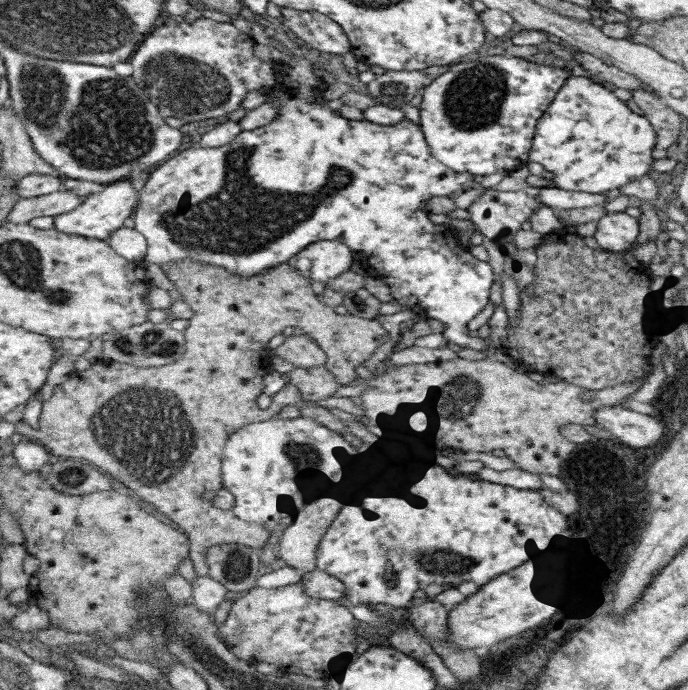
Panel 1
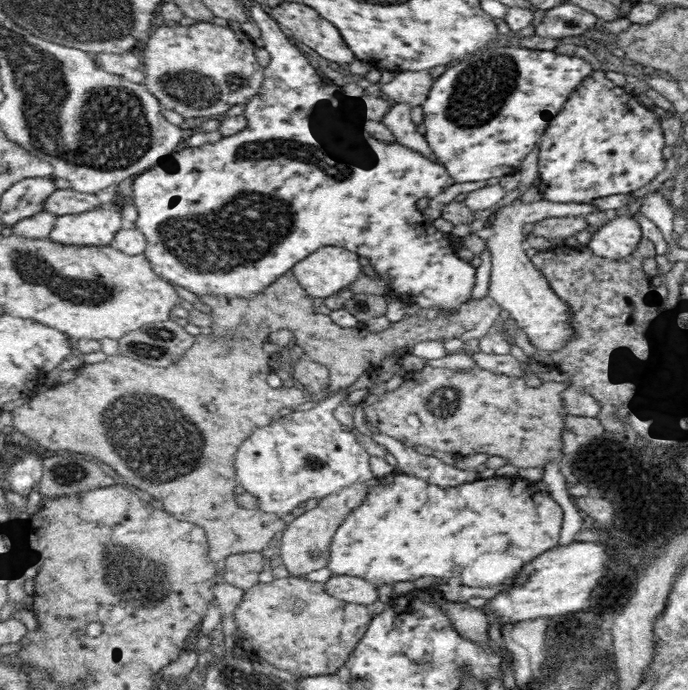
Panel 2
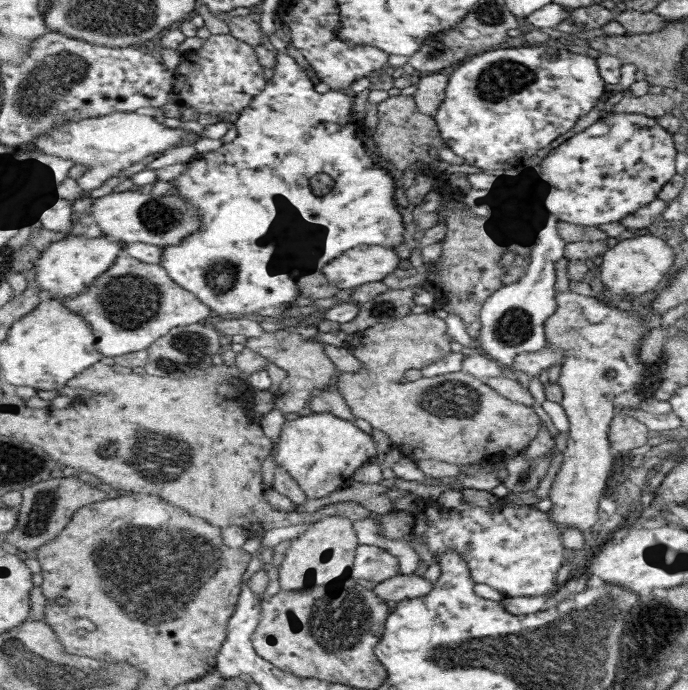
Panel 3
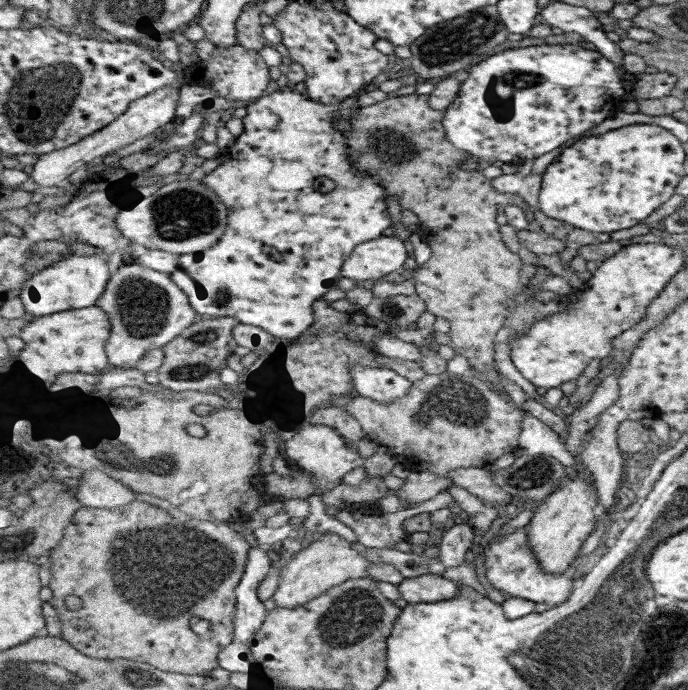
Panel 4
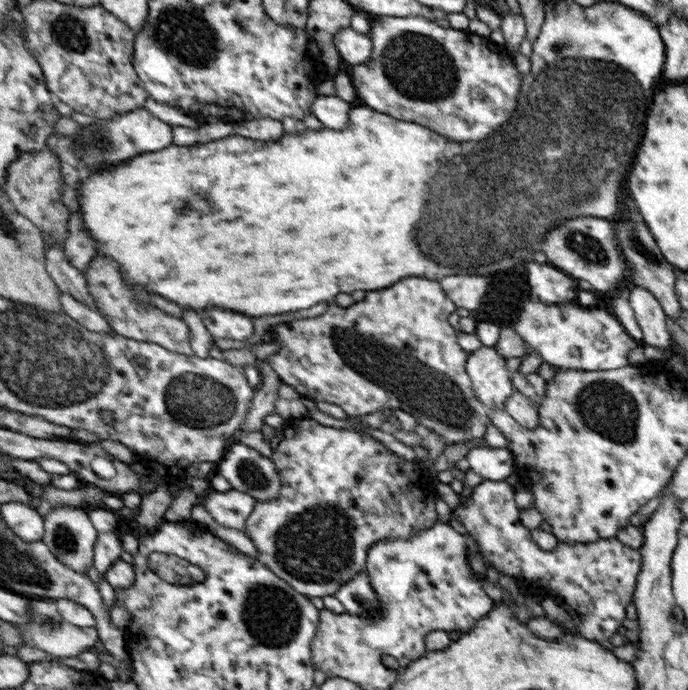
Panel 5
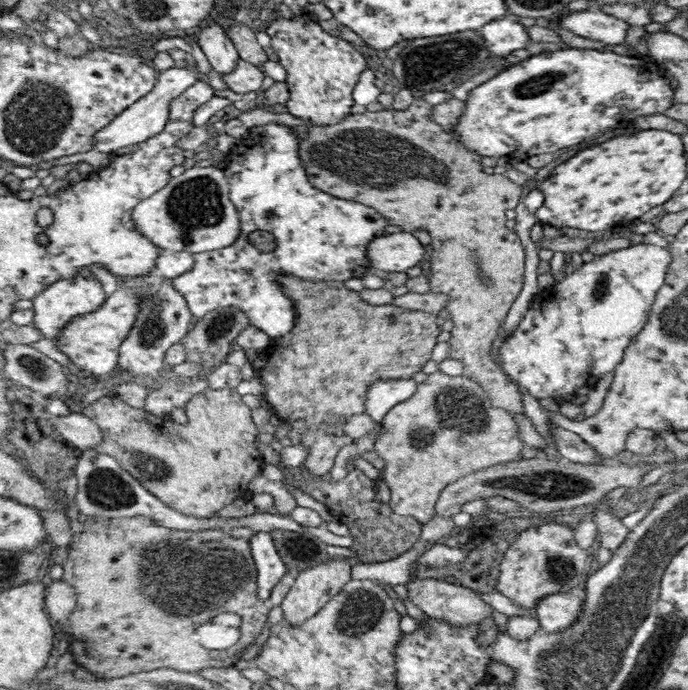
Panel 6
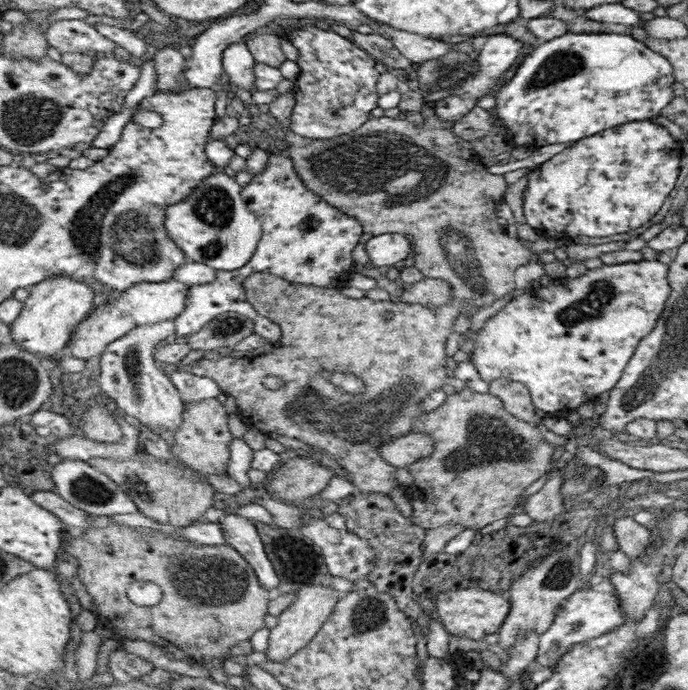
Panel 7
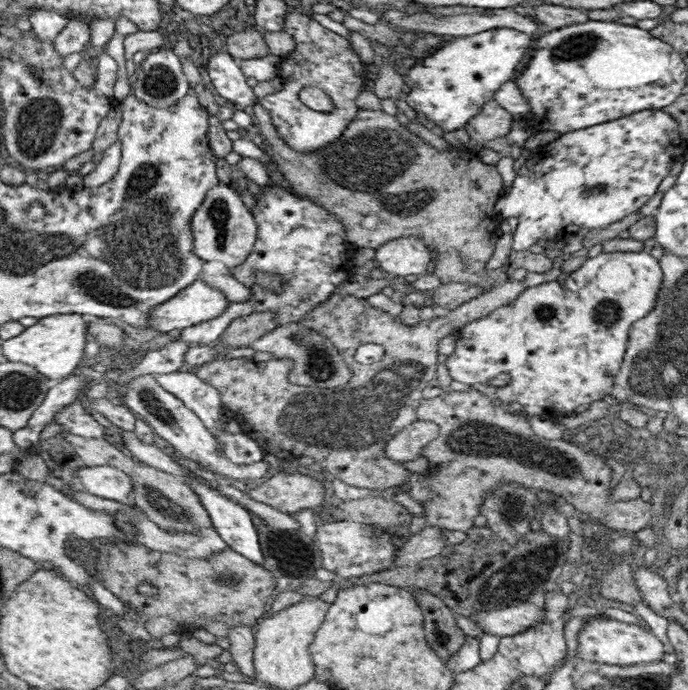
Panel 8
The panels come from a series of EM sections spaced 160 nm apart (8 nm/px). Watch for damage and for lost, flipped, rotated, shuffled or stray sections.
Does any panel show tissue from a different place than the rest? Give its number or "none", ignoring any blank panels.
5

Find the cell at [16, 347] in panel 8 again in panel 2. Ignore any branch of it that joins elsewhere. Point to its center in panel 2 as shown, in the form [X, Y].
[99, 227]

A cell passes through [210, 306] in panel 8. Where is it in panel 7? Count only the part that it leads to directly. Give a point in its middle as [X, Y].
[147, 305]

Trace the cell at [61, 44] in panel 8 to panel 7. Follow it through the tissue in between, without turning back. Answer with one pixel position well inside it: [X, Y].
[72, 36]

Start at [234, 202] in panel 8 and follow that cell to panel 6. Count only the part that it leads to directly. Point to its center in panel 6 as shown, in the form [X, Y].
[193, 213]

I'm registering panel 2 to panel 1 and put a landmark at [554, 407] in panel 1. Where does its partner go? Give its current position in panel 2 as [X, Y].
[549, 401]

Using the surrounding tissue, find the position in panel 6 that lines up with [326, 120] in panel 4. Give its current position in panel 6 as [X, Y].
[318, 124]

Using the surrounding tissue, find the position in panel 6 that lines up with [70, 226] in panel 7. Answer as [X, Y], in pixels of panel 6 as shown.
[71, 245]

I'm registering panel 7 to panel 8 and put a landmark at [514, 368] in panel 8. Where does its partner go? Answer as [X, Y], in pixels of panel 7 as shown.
[525, 373]

